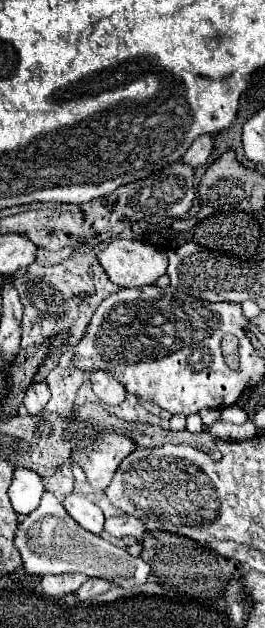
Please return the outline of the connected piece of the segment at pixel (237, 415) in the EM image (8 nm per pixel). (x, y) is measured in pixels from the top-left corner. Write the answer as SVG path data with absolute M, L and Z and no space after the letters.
M223 408L221 410L221 420L231 422L231 424L245 424L245 410L241 408Z

